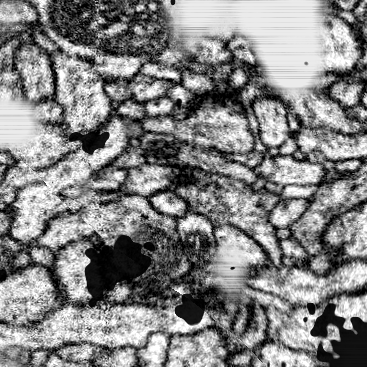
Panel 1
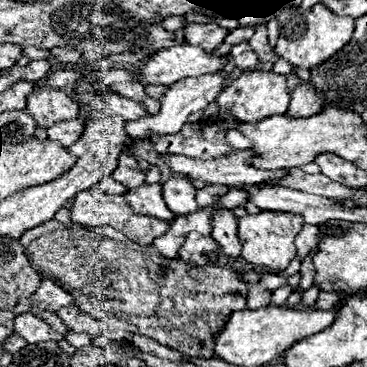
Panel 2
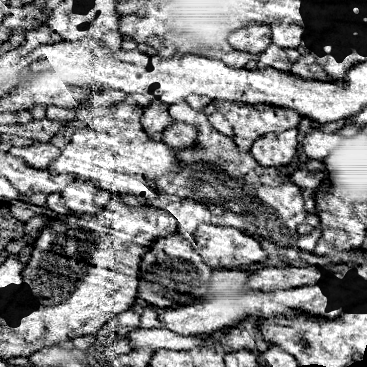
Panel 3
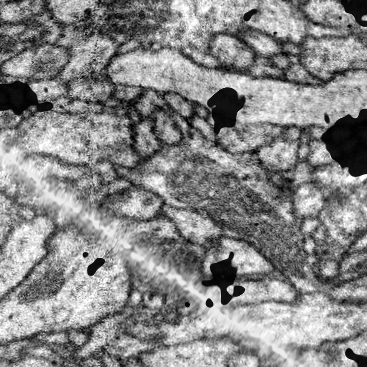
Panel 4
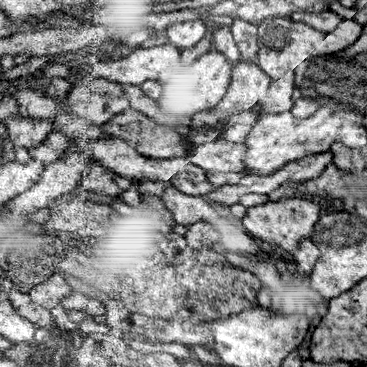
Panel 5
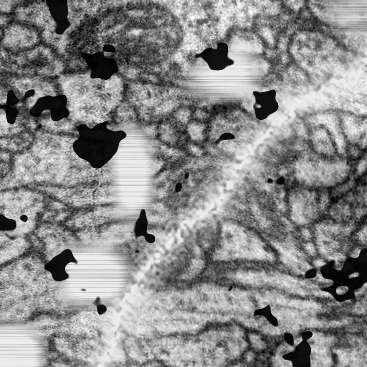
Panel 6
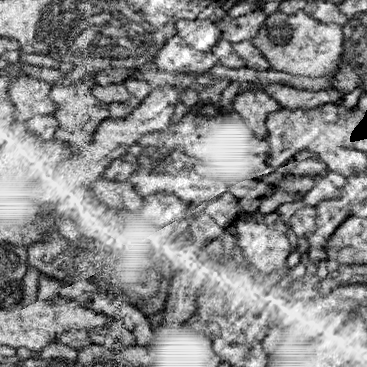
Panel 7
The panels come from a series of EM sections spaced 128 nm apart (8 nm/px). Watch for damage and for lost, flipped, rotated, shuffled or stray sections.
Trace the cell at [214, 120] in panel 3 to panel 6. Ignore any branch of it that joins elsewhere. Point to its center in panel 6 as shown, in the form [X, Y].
[199, 132]

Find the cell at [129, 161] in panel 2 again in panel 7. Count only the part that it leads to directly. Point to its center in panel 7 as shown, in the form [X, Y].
[120, 171]

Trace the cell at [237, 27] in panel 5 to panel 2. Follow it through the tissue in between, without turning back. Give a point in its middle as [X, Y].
[260, 41]

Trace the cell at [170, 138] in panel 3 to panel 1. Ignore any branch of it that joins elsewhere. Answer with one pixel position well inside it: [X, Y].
[133, 110]

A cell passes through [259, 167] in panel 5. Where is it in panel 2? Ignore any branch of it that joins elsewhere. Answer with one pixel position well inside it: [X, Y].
[284, 144]

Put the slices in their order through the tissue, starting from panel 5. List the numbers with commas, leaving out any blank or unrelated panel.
5, 2, 7, 1, 6, 4, 3

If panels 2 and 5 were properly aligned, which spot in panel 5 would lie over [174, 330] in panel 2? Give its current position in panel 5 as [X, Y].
[194, 327]

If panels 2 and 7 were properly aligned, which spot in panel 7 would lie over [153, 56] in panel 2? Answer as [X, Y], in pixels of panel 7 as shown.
[137, 51]

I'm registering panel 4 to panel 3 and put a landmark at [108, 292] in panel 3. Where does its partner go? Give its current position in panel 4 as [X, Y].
[106, 287]

